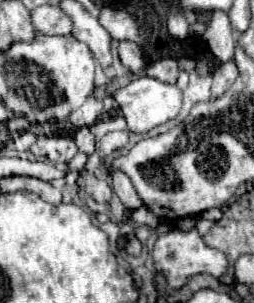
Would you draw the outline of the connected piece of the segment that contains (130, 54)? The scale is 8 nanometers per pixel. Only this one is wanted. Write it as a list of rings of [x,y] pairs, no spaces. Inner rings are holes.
[[[119,41],[119,57],[121,63],[127,65],[133,73],[141,73],[145,69],[145,59],[143,59],[143,51],[137,43],[133,41]]]

